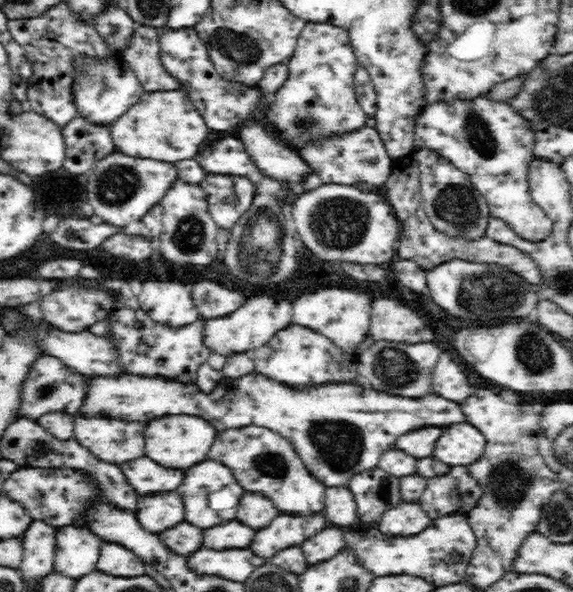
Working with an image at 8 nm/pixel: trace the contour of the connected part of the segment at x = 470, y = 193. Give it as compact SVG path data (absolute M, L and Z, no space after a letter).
M425 147L414 150L412 155L419 164L423 207L437 231L445 232L448 236L461 236L468 240L484 236L488 218L491 216L489 204L479 190L472 189L467 174L432 149Z

